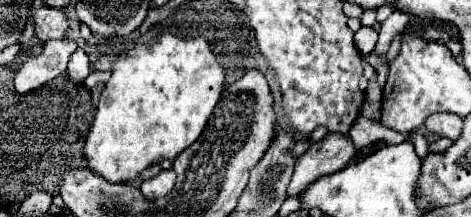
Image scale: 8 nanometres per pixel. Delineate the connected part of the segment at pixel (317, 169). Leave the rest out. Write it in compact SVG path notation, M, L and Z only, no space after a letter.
M327 133L319 143L313 143L295 163L295 173L289 183L289 197L297 197L303 187L319 179L321 175L329 175L341 171L351 157L359 149L353 145L349 135Z

